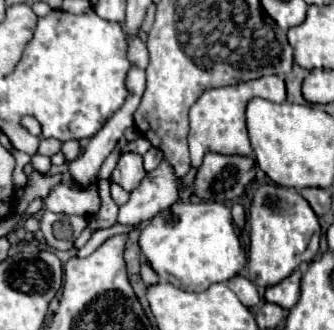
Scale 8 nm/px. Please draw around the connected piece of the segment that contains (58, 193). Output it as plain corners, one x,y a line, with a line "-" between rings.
57,184
47,200
45,206
51,212
63,212
63,214
85,214
85,216
93,216
99,208
99,194
97,194
97,186
89,186
83,192
77,192
65,184

